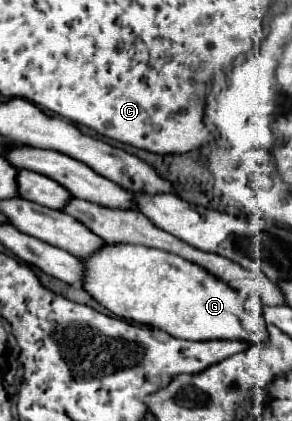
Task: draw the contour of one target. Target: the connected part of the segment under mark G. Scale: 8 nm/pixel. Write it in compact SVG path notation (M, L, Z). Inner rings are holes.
M109 244L95 256L83 258L83 262L83 288L119 318L157 326L183 340L241 340L251 344L269 340L259 296L241 296L225 282L215 280L205 268L177 254L131 244ZM249 304L255 304L255 312L249 310Z

